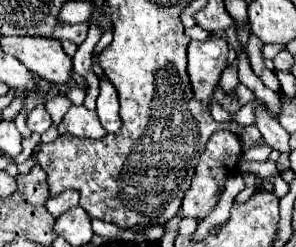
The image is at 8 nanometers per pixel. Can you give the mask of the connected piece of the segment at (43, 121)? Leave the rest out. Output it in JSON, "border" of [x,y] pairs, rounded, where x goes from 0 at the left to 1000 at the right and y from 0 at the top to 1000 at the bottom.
{"border":[[[122,429],[115,445],[95,453],[88,470],[88,502],[108,534],[128,534],[128,543],[149,543],[169,510],[176,510],[176,486],[162,470],[162,453],[149,445],[149,429]]]}

